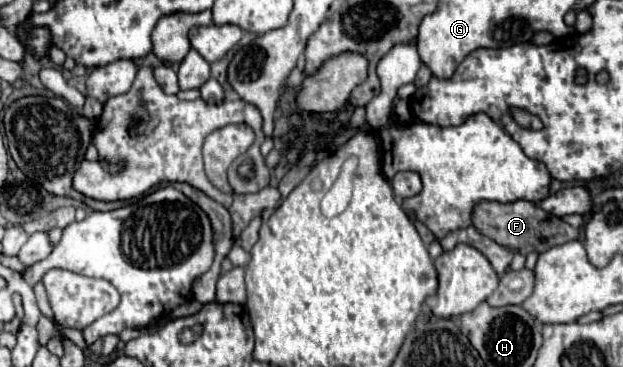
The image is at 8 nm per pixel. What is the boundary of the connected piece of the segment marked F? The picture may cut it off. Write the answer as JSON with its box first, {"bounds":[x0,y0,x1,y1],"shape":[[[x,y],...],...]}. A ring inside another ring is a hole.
{"bounds":[471,201,579,255],"shape":[[[479,201],[479,205],[473,207],[471,221],[473,221],[473,227],[479,233],[483,233],[485,237],[493,239],[495,243],[499,243],[503,247],[519,251],[523,255],[529,255],[531,251],[545,251],[545,249],[549,249],[553,245],[567,243],[567,241],[573,241],[573,239],[579,237],[577,229],[573,229],[567,223],[561,223],[561,221],[553,219],[553,215],[545,213],[535,203],[529,203],[529,201],[515,201],[515,203],[509,203],[509,205],[491,203],[491,201]],[[545,225],[553,225],[559,233],[549,235],[549,237],[547,235],[539,235],[539,227],[545,227]]]}

